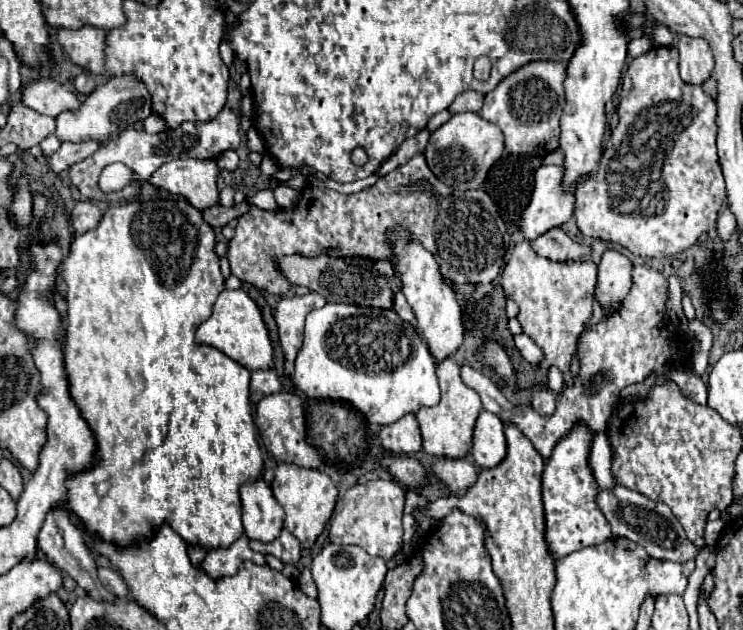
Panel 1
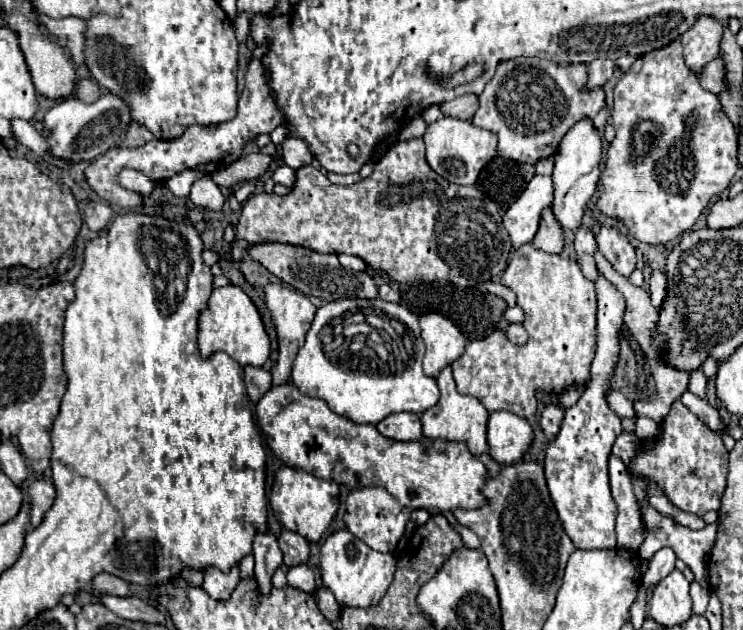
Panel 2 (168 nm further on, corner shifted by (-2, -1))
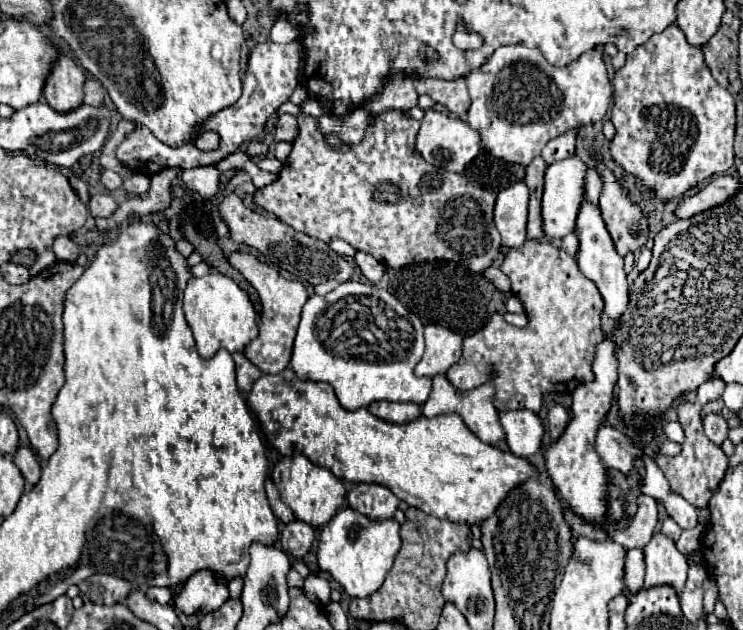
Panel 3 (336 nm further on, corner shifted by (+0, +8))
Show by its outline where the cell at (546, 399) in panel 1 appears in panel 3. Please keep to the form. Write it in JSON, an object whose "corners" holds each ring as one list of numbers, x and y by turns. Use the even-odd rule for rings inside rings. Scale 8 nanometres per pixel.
{"corners":[[554,405,548,411,548,433,550,433,552,441,558,441,558,437,564,433,568,423,570,423,570,415,562,405]]}

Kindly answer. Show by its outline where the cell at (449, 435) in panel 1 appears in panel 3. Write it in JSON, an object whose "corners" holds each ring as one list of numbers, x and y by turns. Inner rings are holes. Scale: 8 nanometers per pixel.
{"corners":[[436,375,434,377,434,387,430,393,430,399,424,403,422,413,426,417,434,417,440,413,458,413,464,423,468,425,470,431,474,431,474,435,478,435,478,439,482,439,484,443,496,445,500,441,504,441,504,429,500,425,500,417,498,417,498,409,494,407,494,387,490,383,484,383,472,391,458,391,444,375]]}

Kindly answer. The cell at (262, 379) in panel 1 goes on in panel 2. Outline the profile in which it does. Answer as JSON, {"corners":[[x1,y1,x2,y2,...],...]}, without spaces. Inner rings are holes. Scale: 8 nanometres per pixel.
{"corners":[[246,366,244,368,244,382,246,382,248,398,256,404,272,388,272,374,266,368]]}

